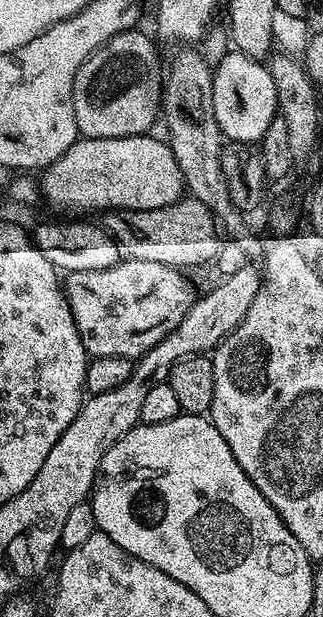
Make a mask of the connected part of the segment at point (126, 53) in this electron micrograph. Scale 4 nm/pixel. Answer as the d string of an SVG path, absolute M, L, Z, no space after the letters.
M129 29L111 38L75 74L73 105L77 131L82 137L127 138L143 136L159 120L162 107L163 64L154 37L140 29Z

